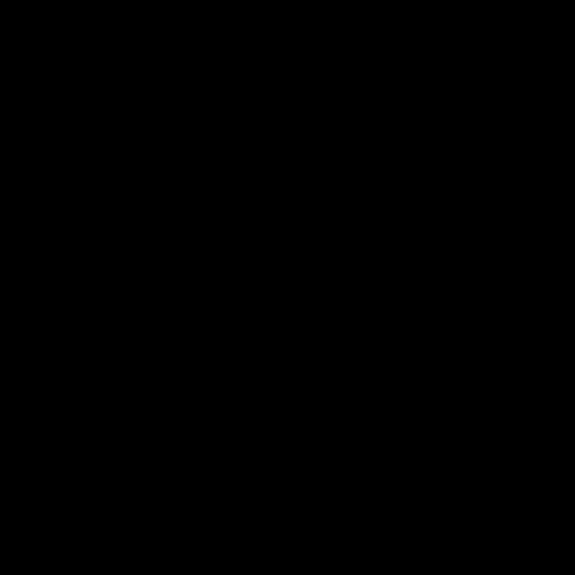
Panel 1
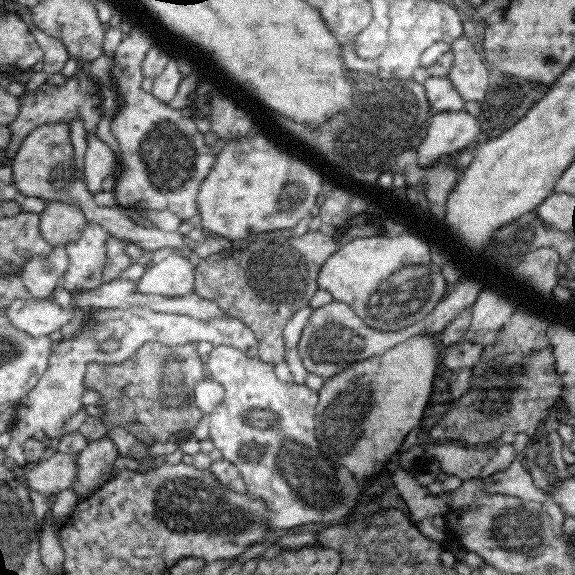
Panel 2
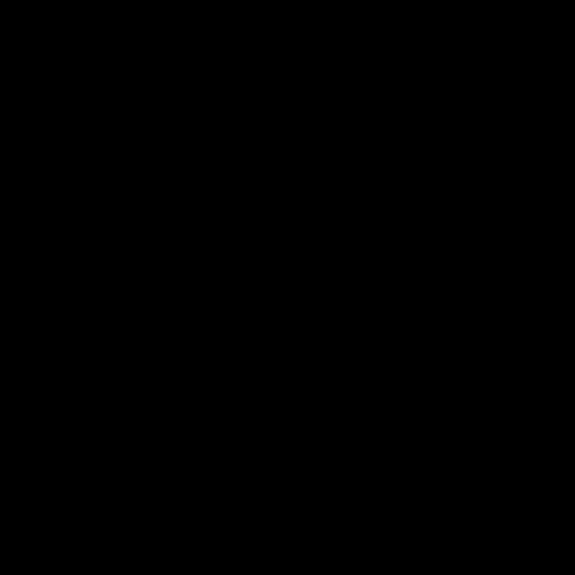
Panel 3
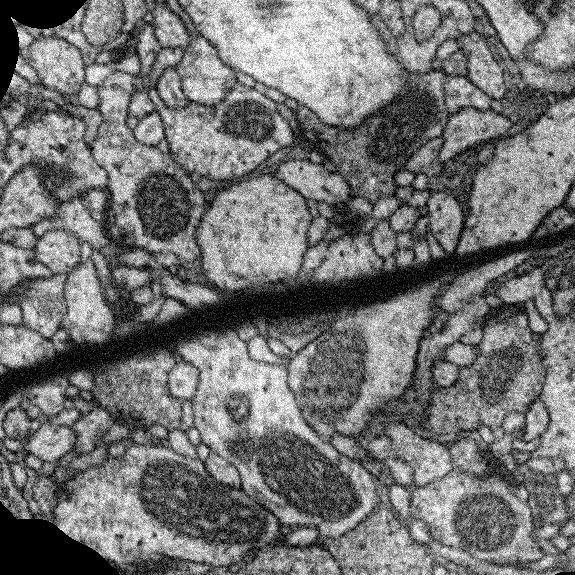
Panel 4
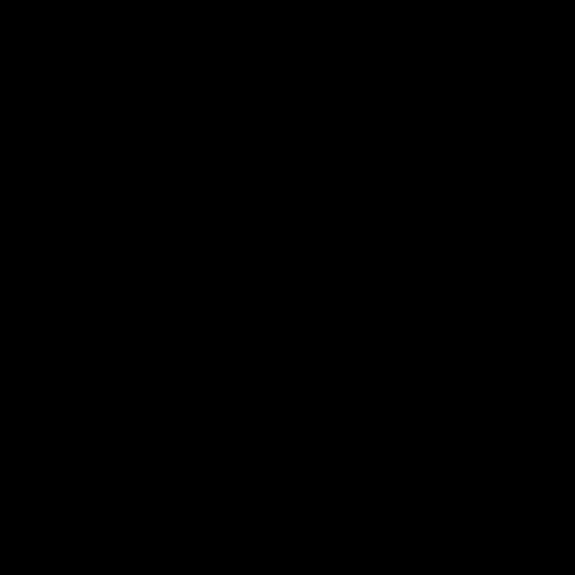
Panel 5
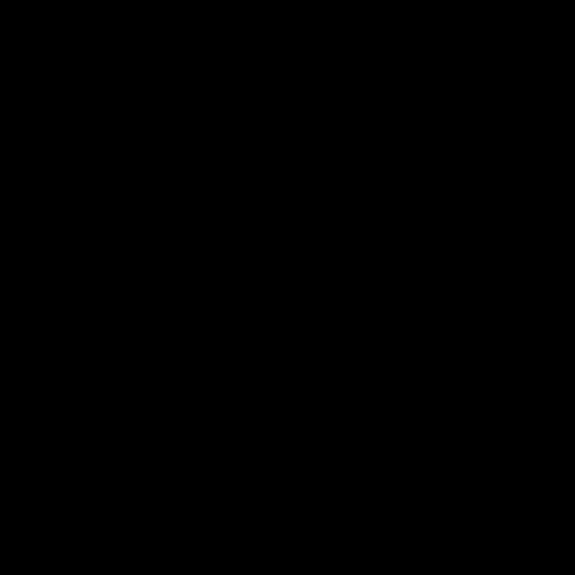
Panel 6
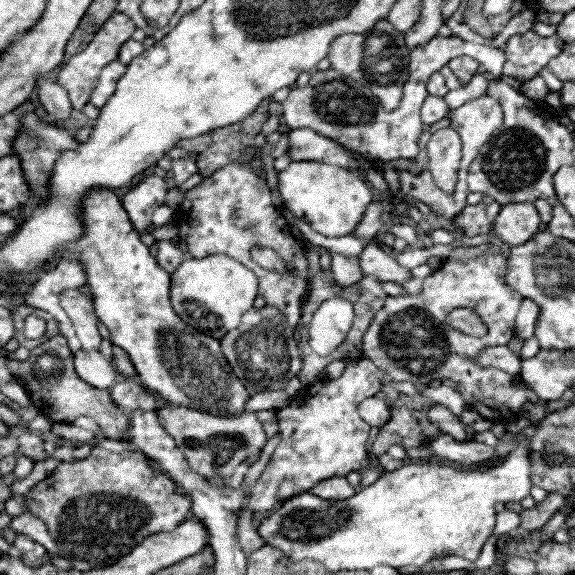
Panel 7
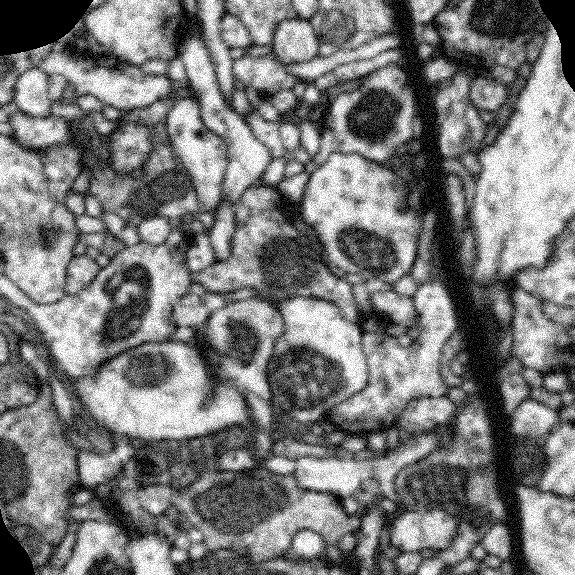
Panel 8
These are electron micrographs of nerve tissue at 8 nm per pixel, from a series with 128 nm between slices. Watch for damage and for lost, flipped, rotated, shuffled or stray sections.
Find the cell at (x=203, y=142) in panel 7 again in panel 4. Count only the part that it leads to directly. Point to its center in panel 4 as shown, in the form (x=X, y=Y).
(x=424, y=161)

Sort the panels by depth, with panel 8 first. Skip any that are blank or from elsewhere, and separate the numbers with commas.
8, 2, 4, 7

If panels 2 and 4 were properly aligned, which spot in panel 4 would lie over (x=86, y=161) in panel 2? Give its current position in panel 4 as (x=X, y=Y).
(x=79, y=194)

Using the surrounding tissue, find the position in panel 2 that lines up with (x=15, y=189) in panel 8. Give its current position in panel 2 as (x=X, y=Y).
(x=121, y=522)

